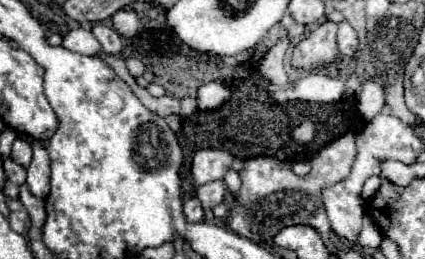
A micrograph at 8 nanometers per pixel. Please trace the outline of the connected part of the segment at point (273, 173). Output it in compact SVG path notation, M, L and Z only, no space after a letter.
M343 135L318 152L312 158L314 161L309 175L305 177L297 177L291 169L283 167L283 163L273 157L257 157L245 161L241 169L241 181L243 181L241 189L237 197L231 199L231 207L229 207L231 231L255 243L261 243L261 241L271 241L283 227L311 225L321 233L325 241L329 241L331 225L323 209L321 193L325 187L339 183L351 171L351 163L355 159L353 135Z

